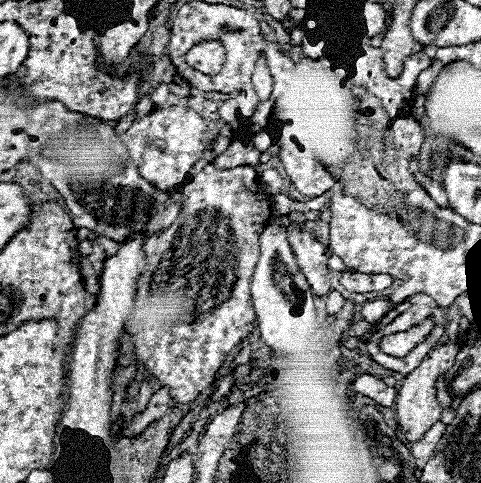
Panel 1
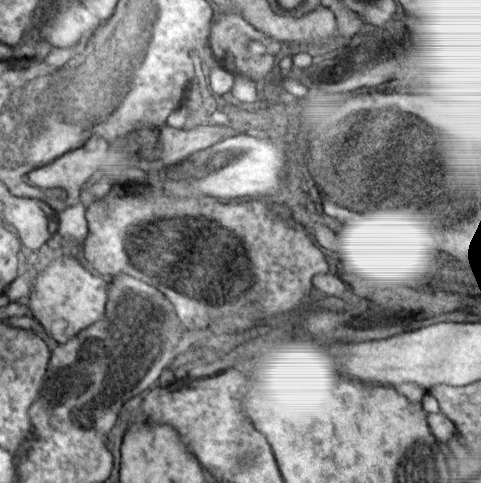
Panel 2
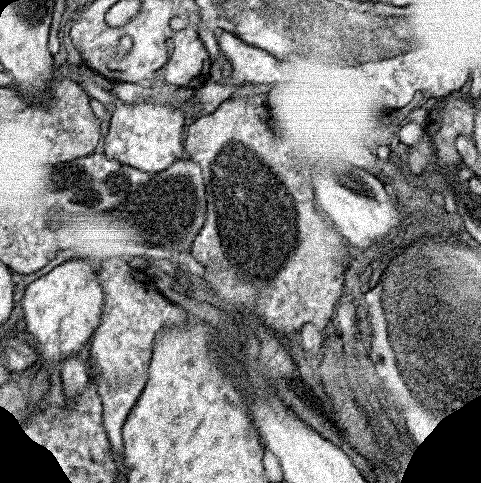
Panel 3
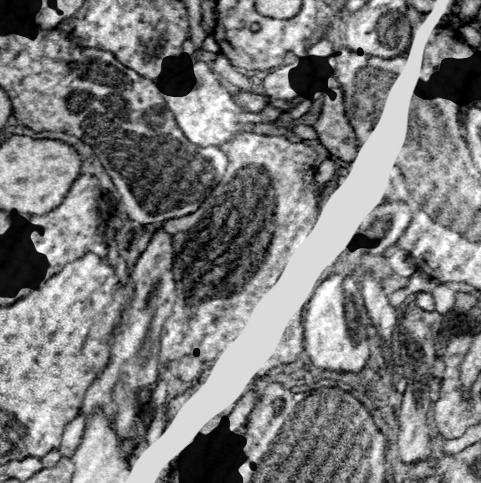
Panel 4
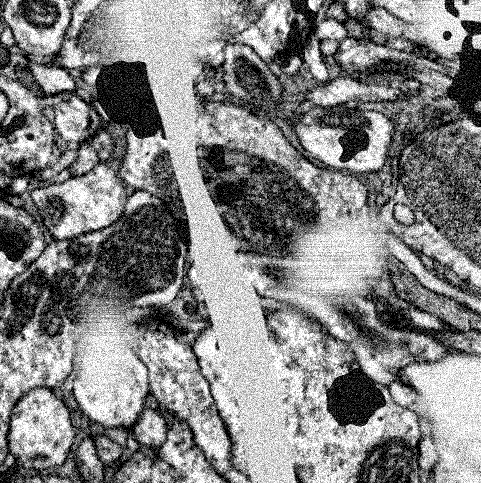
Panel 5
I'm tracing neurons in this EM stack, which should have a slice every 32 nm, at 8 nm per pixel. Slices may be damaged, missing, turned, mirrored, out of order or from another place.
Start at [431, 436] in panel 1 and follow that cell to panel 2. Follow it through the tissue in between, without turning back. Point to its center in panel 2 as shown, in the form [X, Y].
[348, 24]

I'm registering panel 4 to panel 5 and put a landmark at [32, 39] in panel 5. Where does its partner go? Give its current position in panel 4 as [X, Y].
[361, 28]

